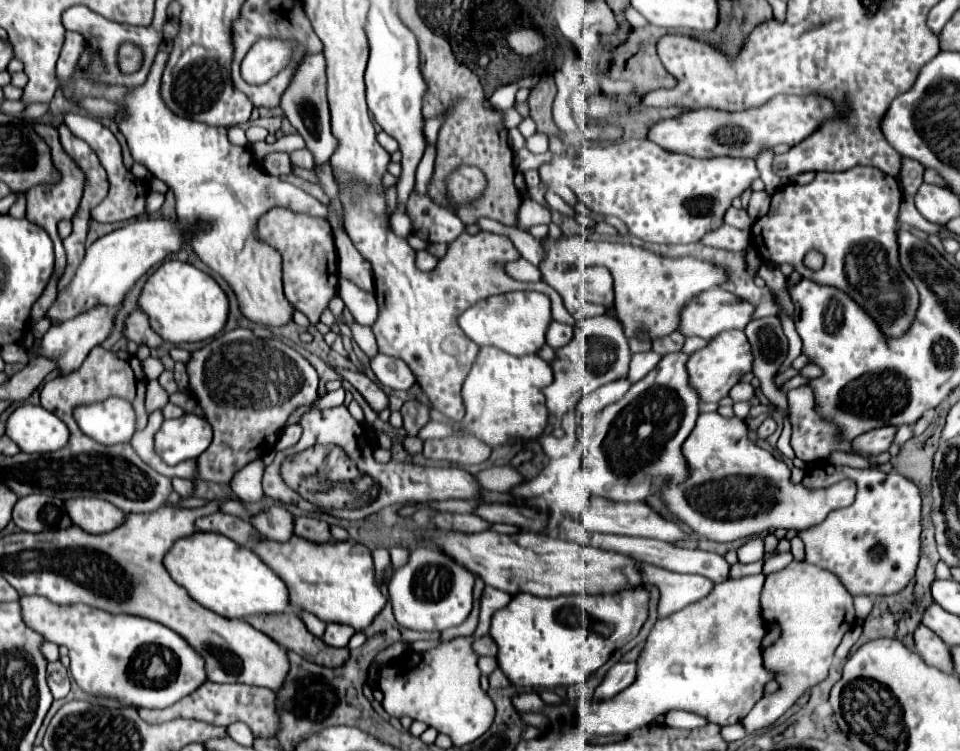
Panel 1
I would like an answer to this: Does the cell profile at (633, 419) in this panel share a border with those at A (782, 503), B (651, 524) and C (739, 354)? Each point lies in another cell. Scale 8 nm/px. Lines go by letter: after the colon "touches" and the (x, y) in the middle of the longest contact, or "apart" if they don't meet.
A: touches (684, 459)
B: touches (620, 501)
C: touches (688, 380)

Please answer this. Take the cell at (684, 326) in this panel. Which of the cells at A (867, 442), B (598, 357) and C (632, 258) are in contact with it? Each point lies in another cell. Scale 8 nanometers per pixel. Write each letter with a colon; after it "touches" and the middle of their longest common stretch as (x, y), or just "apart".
A: apart
B: apart
C: touches (697, 294)

